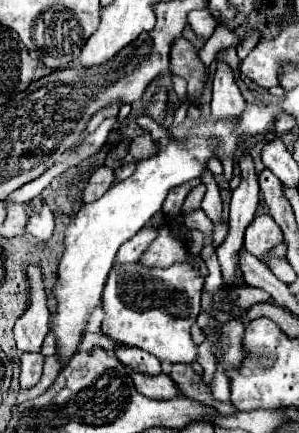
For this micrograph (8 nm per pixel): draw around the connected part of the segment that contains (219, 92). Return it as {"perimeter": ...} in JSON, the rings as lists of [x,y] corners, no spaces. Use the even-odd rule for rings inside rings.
{"perimeter":[[[217,61],[217,73],[213,77],[211,115],[215,119],[237,119],[243,111],[243,95],[235,83],[233,71],[225,61]]]}

